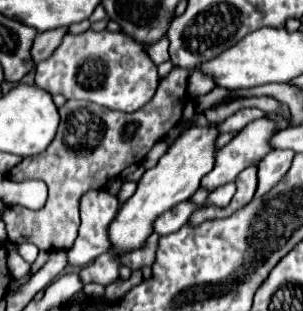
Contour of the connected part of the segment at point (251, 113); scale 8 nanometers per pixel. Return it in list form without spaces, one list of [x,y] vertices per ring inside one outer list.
[[[241,108],[239,112],[235,112],[233,116],[227,118],[227,122],[221,124],[221,132],[239,132],[241,128],[245,128],[249,122],[269,116],[267,112],[259,110],[259,108]]]

